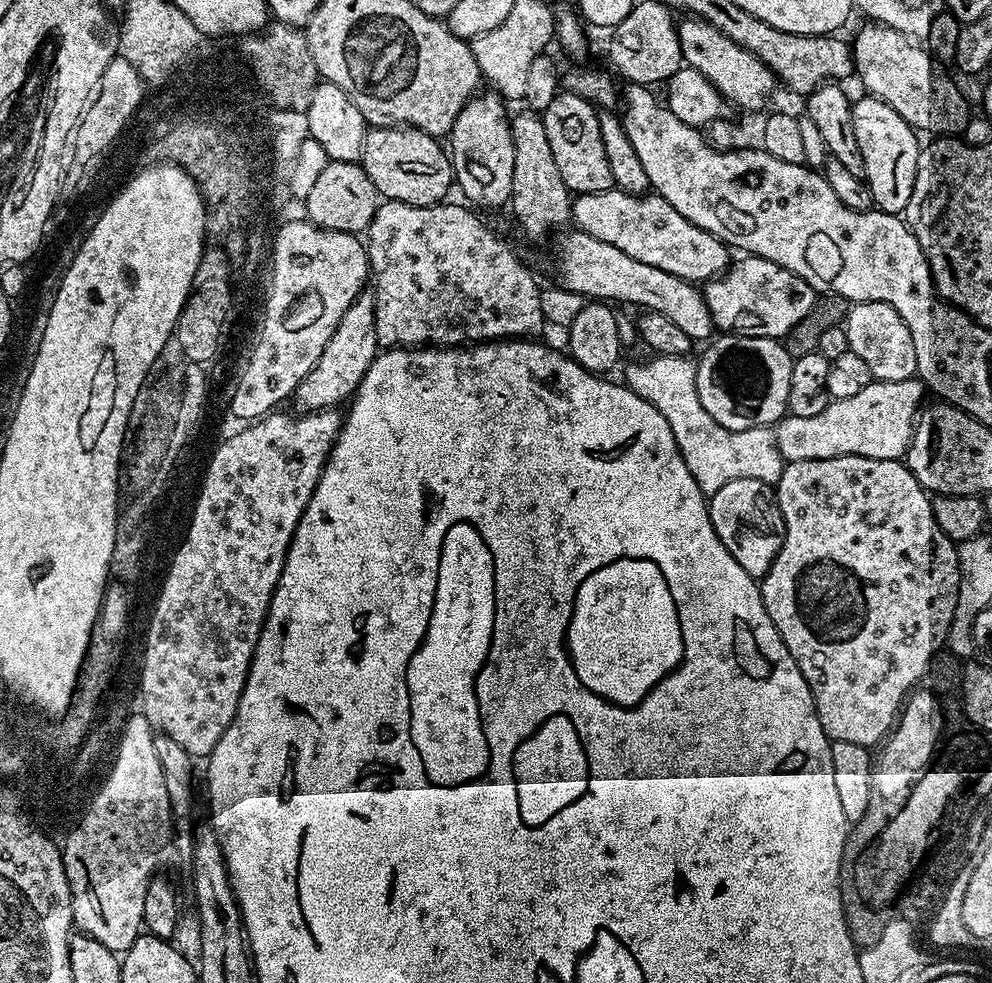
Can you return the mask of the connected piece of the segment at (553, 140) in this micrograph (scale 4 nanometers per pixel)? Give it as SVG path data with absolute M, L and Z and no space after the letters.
M561 91L542 113L542 119L558 174L562 174L562 182L566 182L569 193L604 192L613 187L610 162L606 162L606 150L602 150L600 117L595 107L574 94Z

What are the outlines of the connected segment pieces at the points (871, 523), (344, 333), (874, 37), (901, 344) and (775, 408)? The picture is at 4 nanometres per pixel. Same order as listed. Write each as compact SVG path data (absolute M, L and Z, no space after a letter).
M835 456L788 462L774 491L784 519L784 541L767 574L759 581L766 614L770 614L774 630L778 630L786 650L790 650L791 660L798 662L798 670L802 670L802 678L806 678L810 686L816 713L829 741L854 742L871 749L872 744L879 745L891 733L906 697L919 685L916 684L919 680L925 679L929 664L936 658L936 653L945 647L960 593L960 553L957 545L939 528L929 493L924 491L918 478L914 478L907 463L900 460Z
M365 290L352 303L350 310L342 314L342 322L338 322L338 330L326 342L326 350L322 350L322 358L306 374L306 378L296 387L294 401L301 413L315 412L321 408L336 408L340 403L351 401L356 395L356 387L362 382L366 370L370 370L370 362L378 354L376 331L374 330L375 291Z
M865 23L865 28L851 41L855 75L860 75L867 95L886 102L917 133L960 134L970 119L968 100L952 80L936 73L933 57L919 43L884 24Z
M862 300L849 307L842 325L848 339L848 350L858 354L866 362L873 380L902 382L916 376L916 359L914 358L914 338L910 338L910 329L902 322L898 310L886 302Z
M720 334L708 346L709 348L696 360L696 381L698 398L702 398L702 406L706 406L706 414L710 414L714 422L730 430L750 430L766 428L784 419L788 412L790 370L794 357L784 349L779 339Z

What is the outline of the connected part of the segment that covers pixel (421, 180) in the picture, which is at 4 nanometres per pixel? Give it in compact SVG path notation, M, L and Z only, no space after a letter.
M401 126L398 128L374 128L369 127L364 133L364 145L359 163L364 165L366 174L370 174L370 182L374 182L377 193L384 200L397 200L406 202L410 206L430 206L441 203L448 192L448 187L453 187L452 162L437 137L426 134L417 128Z

